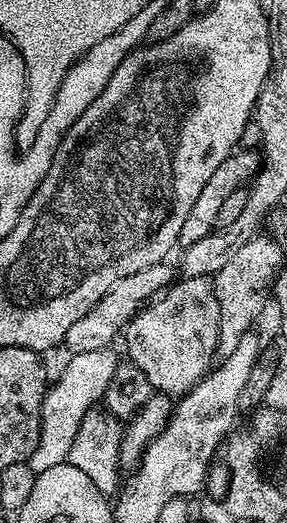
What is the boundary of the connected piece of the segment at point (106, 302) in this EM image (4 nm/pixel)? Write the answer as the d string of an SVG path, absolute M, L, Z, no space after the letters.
M165 261L146 265L146 269L138 269L138 273L130 273L130 277L122 277L122 281L118 281L118 285L114 285L110 293L106 293L106 297L102 297L102 301L98 301L98 305L94 305L90 313L86 313L86 317L81 317L78 321L74 321L74 325L70 325L70 333L66 333L63 346L69 347L72 355L90 353L90 349L109 346L113 342L111 339L115 335L117 338L123 332L129 321L140 312L141 307L155 300L161 292L172 286L178 271L170 264L171 262Z

